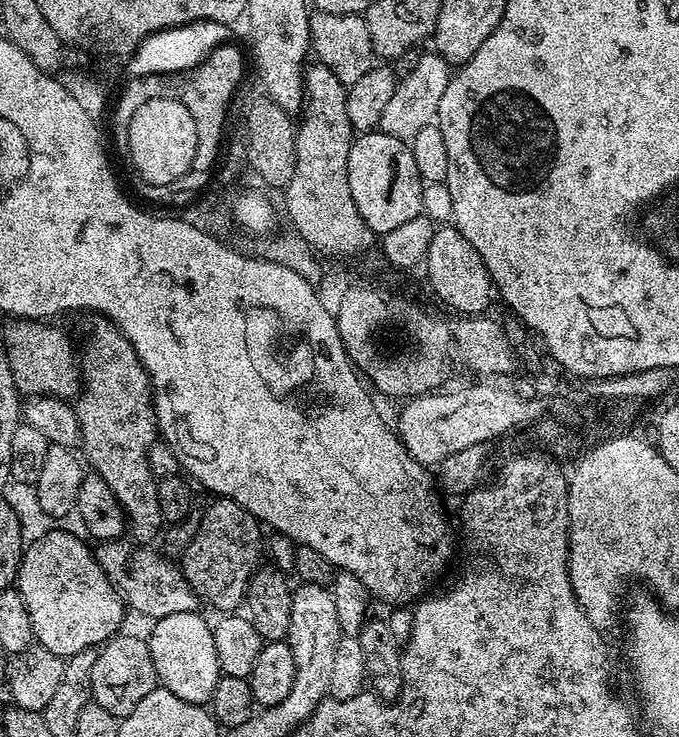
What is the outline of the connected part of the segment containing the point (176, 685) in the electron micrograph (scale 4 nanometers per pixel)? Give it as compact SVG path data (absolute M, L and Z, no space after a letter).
M199 611L170 614L151 625L152 633L147 633L146 639L150 658L154 658L159 687L170 690L170 694L185 702L207 705L222 673L218 666L218 653L214 650L212 624L200 615Z

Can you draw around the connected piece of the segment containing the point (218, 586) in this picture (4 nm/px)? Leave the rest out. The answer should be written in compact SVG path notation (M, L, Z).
M223 498L213 499L208 509L203 509L198 534L190 542L182 557L184 577L201 601L212 608L221 608L224 614L232 614L245 603L248 583L261 567L261 521L250 515L238 502Z

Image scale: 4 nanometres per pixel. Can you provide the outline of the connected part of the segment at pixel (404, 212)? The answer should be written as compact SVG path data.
M379 130L357 135L348 159L348 177L354 206L358 206L358 214L362 214L372 232L383 234L398 230L398 226L421 215L425 183L418 174L411 147L405 141Z

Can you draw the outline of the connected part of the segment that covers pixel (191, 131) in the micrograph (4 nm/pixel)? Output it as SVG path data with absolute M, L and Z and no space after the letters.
M170 98L146 102L146 106L134 110L134 118L130 118L126 134L128 156L132 159L132 164L143 183L166 186L192 170L198 131L194 124L194 114L190 114L181 102L174 102Z

